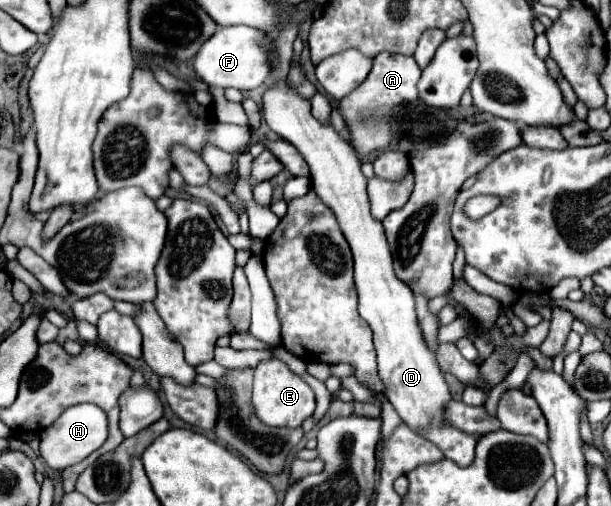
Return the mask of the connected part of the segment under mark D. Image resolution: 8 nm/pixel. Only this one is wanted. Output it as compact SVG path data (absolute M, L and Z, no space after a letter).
M286 81L274 83L264 93L262 113L268 127L284 141L292 143L310 167L310 181L316 195L324 205L332 209L338 225L354 255L354 283L358 291L358 313L370 325L374 333L374 347L378 353L378 375L386 389L386 399L394 405L402 421L414 431L426 429L426 439L434 441L446 459L466 467L474 459L476 437L460 433L452 427L442 427L442 409L450 399L444 373L432 351L424 345L416 311L414 295L404 281L400 281L392 269L390 247L382 229L382 223L372 217L366 195L368 179L360 171L360 159L352 151L352 145L334 131L330 125L320 125L310 113L310 101L298 97L288 89Z

